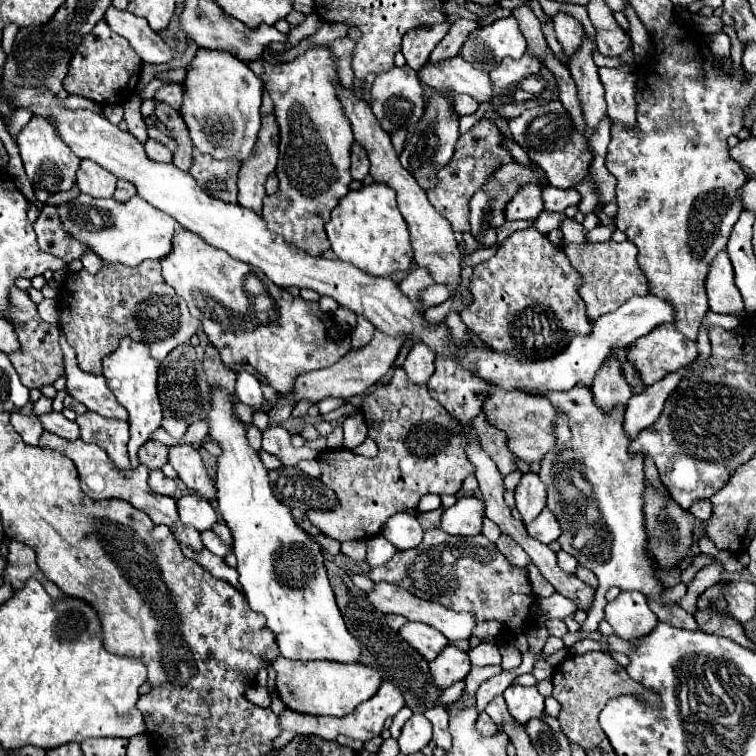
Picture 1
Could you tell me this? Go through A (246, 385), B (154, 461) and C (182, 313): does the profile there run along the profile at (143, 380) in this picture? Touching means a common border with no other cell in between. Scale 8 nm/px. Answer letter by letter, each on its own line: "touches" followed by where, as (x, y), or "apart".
A: apart
B: touches (140, 448)
C: touches (133, 340)

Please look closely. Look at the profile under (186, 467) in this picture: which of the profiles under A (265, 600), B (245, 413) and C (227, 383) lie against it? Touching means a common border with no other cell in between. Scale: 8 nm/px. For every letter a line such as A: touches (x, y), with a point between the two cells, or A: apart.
A: touches (216, 490)
B: apart
C: apart

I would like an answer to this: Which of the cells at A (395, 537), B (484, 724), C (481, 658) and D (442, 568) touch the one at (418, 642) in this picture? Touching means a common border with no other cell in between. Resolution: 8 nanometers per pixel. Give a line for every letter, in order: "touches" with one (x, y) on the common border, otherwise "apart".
A: apart
B: apart
C: apart
D: apart

